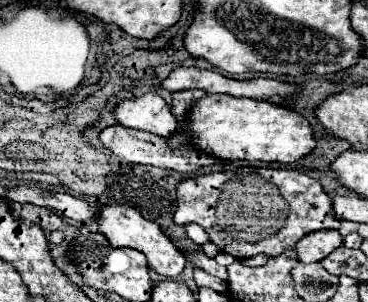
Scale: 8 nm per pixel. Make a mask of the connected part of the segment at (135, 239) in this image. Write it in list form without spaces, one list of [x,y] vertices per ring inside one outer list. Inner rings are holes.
[[[121,202],[99,206],[97,224],[99,224],[101,234],[105,234],[105,238],[109,240],[109,244],[113,248],[125,248],[127,246],[127,248],[135,248],[135,250],[143,252],[149,268],[153,268],[157,274],[163,274],[169,278],[181,274],[181,270],[185,266],[185,256],[175,248],[175,244],[169,240],[169,236],[165,236],[163,230],[155,222],[145,220],[139,214],[139,210],[135,210],[133,206],[127,206]]]

